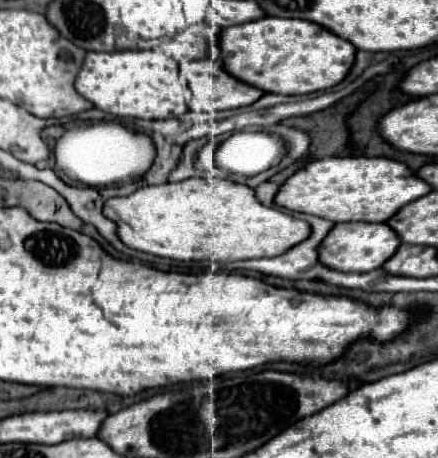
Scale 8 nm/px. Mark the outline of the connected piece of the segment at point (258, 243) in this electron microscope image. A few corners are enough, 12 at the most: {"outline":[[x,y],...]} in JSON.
{"outline":[[192,177],[112,197],[138,251],[276,257],[310,227],[248,185]]}

